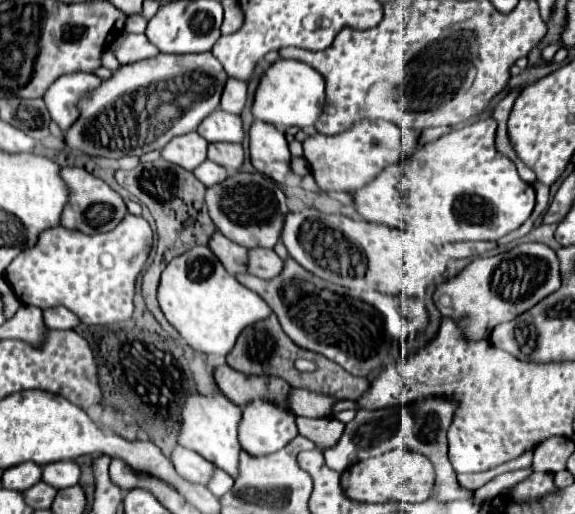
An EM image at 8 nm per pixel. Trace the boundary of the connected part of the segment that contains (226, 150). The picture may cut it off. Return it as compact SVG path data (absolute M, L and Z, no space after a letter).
M210 142L208 144L208 158L226 170L238 170L244 162L244 150L240 144L232 142Z

